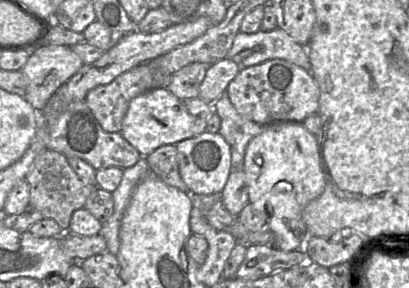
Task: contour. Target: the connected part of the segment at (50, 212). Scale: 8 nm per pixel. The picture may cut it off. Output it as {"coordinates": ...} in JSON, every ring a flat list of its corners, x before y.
{"coordinates":[[45,149,36,157,25,179,30,187,29,204,44,218,55,220,65,232,69,231,73,212,84,208,87,198,97,187,86,185,69,165,65,155,49,149]]}

